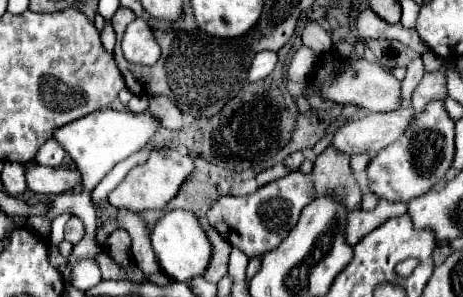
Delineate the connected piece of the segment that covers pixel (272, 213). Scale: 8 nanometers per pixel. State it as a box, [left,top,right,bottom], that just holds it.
[207,147,362,259]

